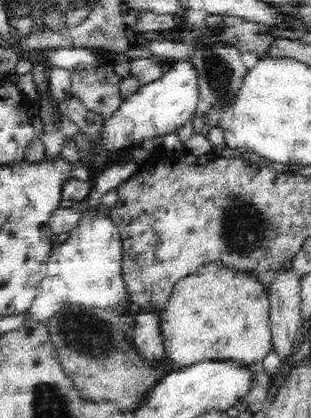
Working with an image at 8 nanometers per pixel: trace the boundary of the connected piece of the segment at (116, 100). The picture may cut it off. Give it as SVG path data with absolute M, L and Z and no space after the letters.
M104 62L98 68L74 71L71 96L80 99L88 110L108 119L123 101L119 93L120 80L122 77L114 73L112 62Z

